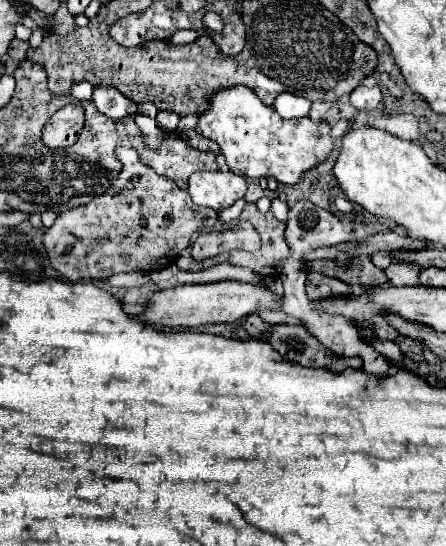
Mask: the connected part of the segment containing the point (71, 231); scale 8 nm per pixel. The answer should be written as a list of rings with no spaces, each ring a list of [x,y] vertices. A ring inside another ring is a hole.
[[[116,148],[116,158],[120,160],[122,170],[112,186],[102,196],[96,196],[90,204],[60,212],[56,222],[44,232],[44,248],[52,268],[70,282],[106,280],[118,272],[144,272],[150,266],[166,266],[178,258],[198,228],[212,228],[216,224],[216,210],[196,206],[190,200],[188,190],[176,186],[174,180],[160,176],[150,166],[142,164],[136,150]]]

